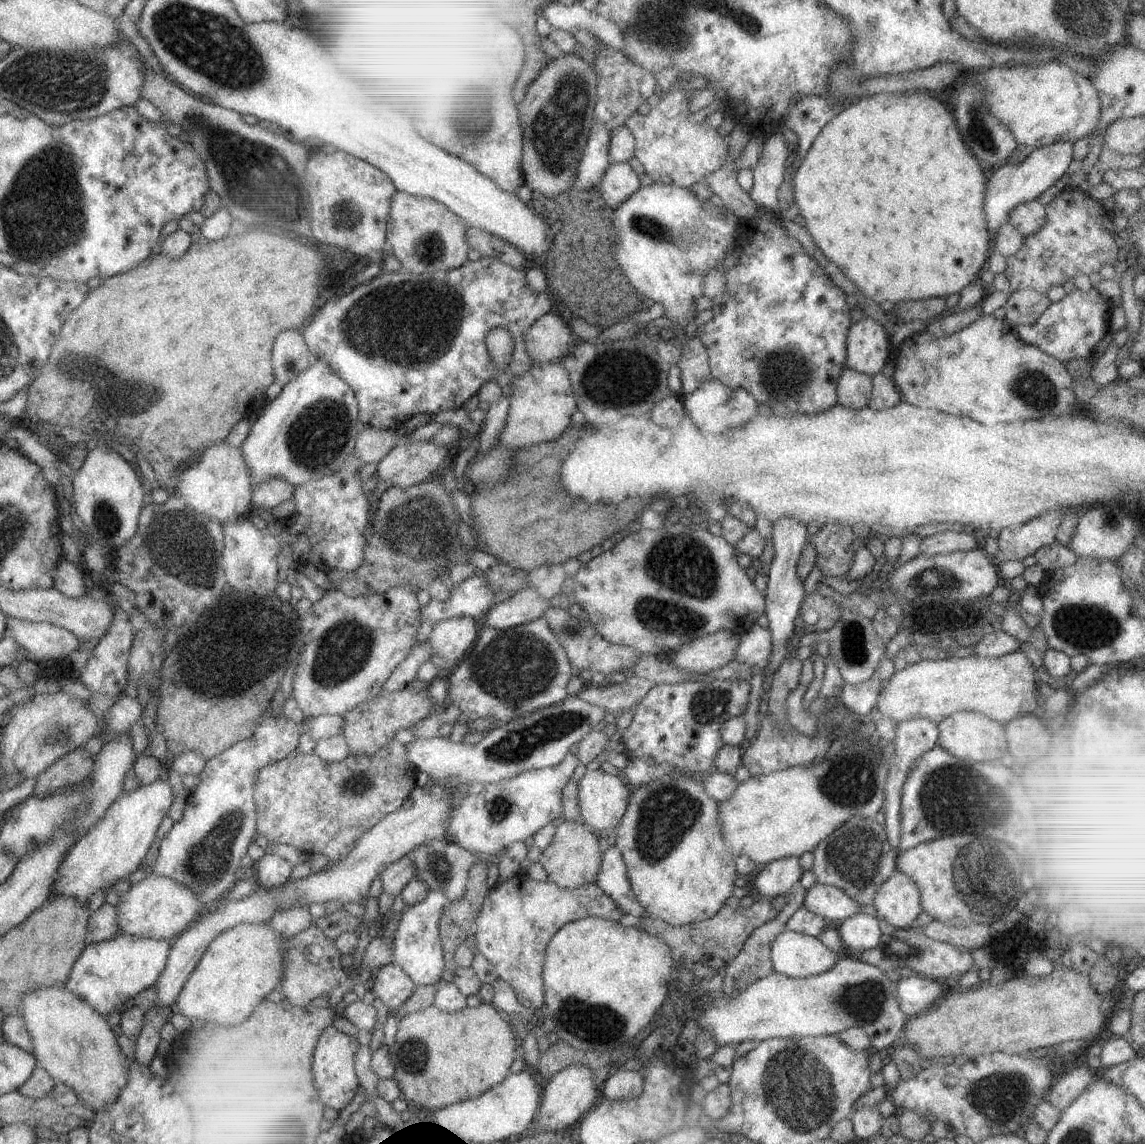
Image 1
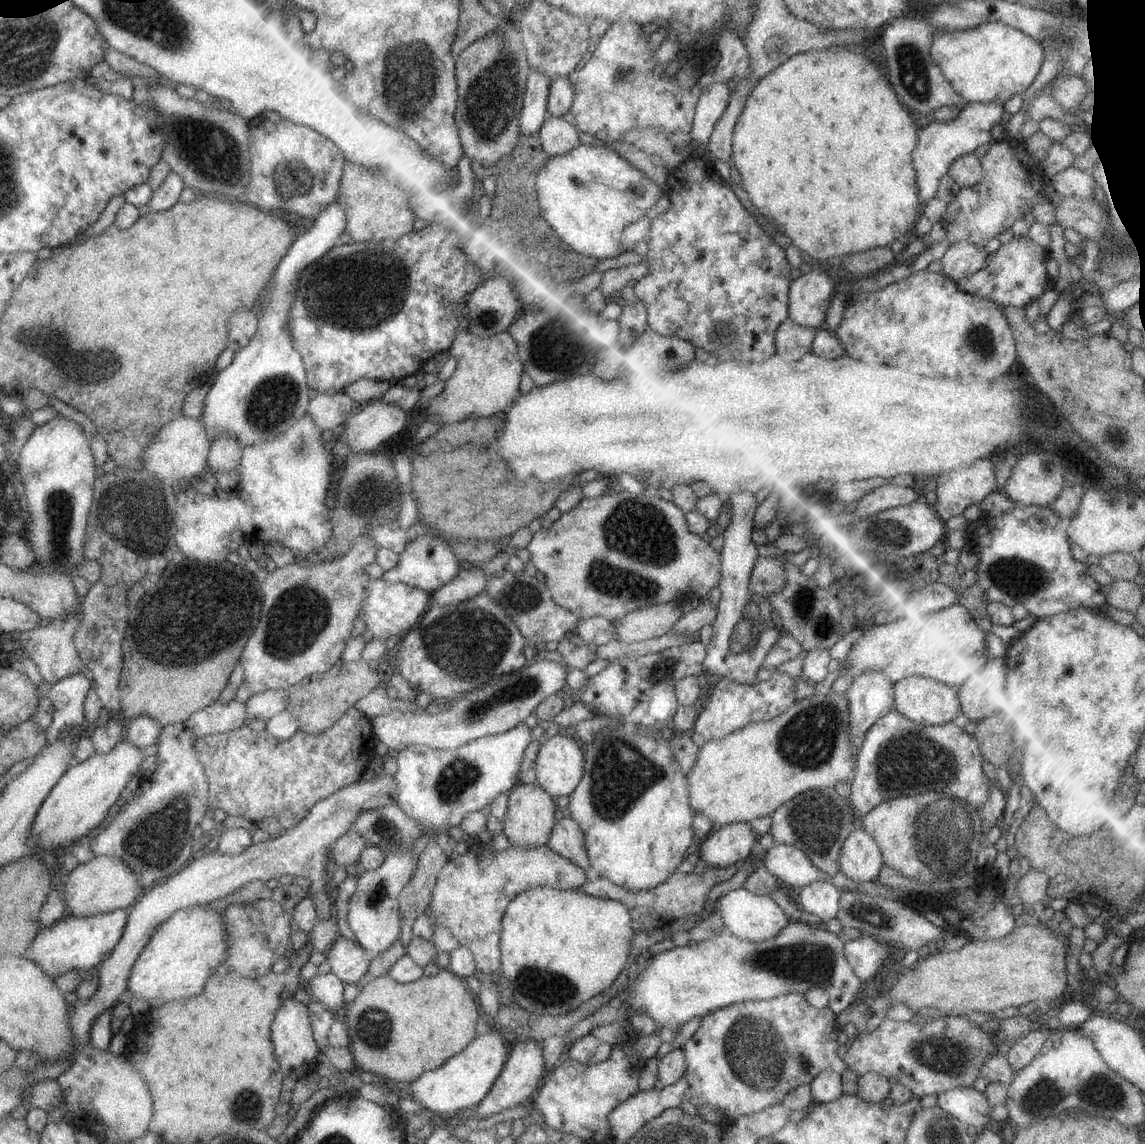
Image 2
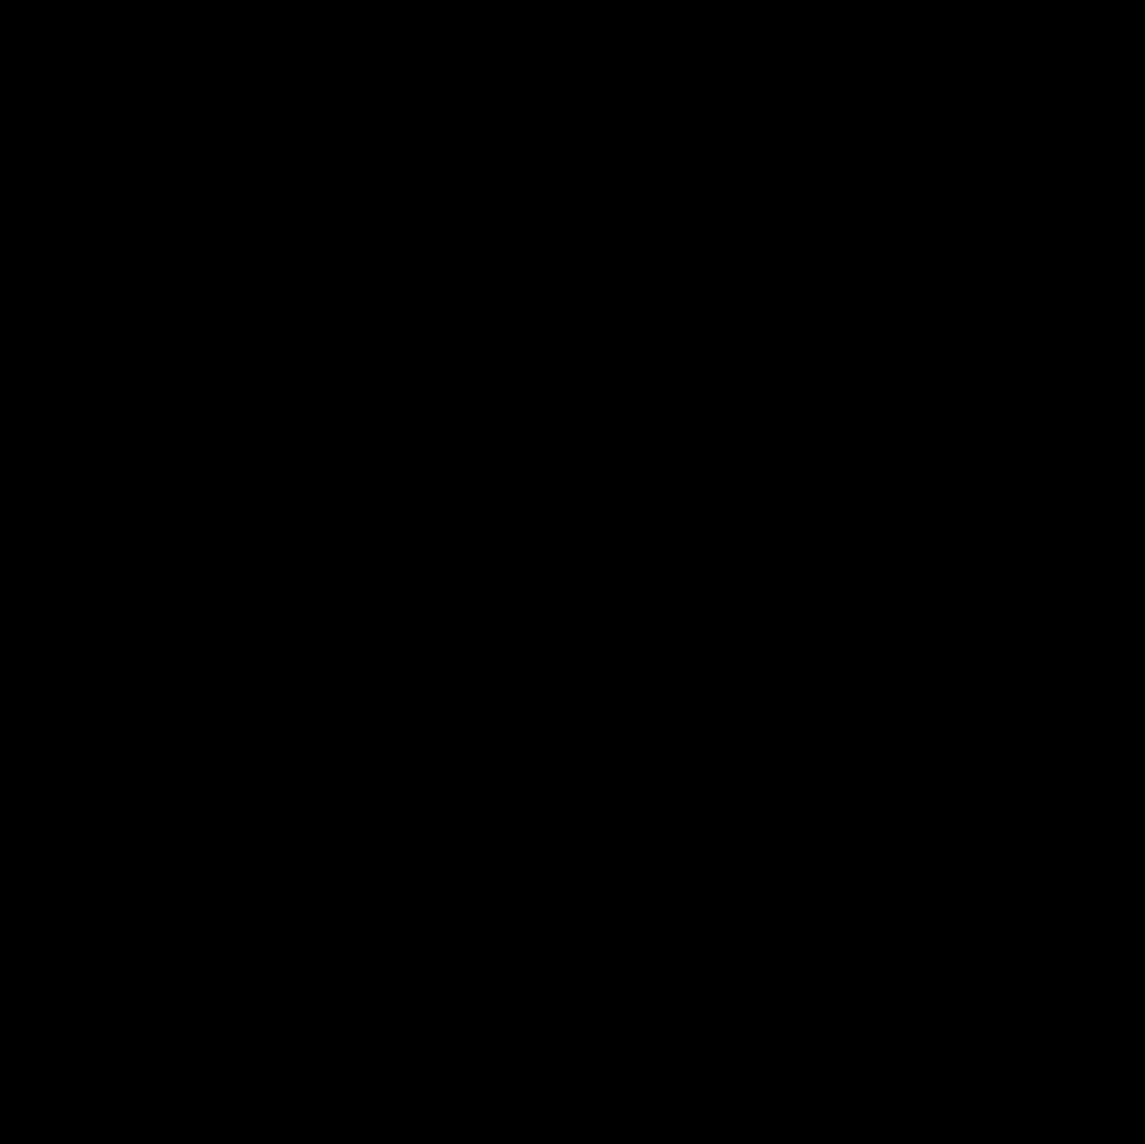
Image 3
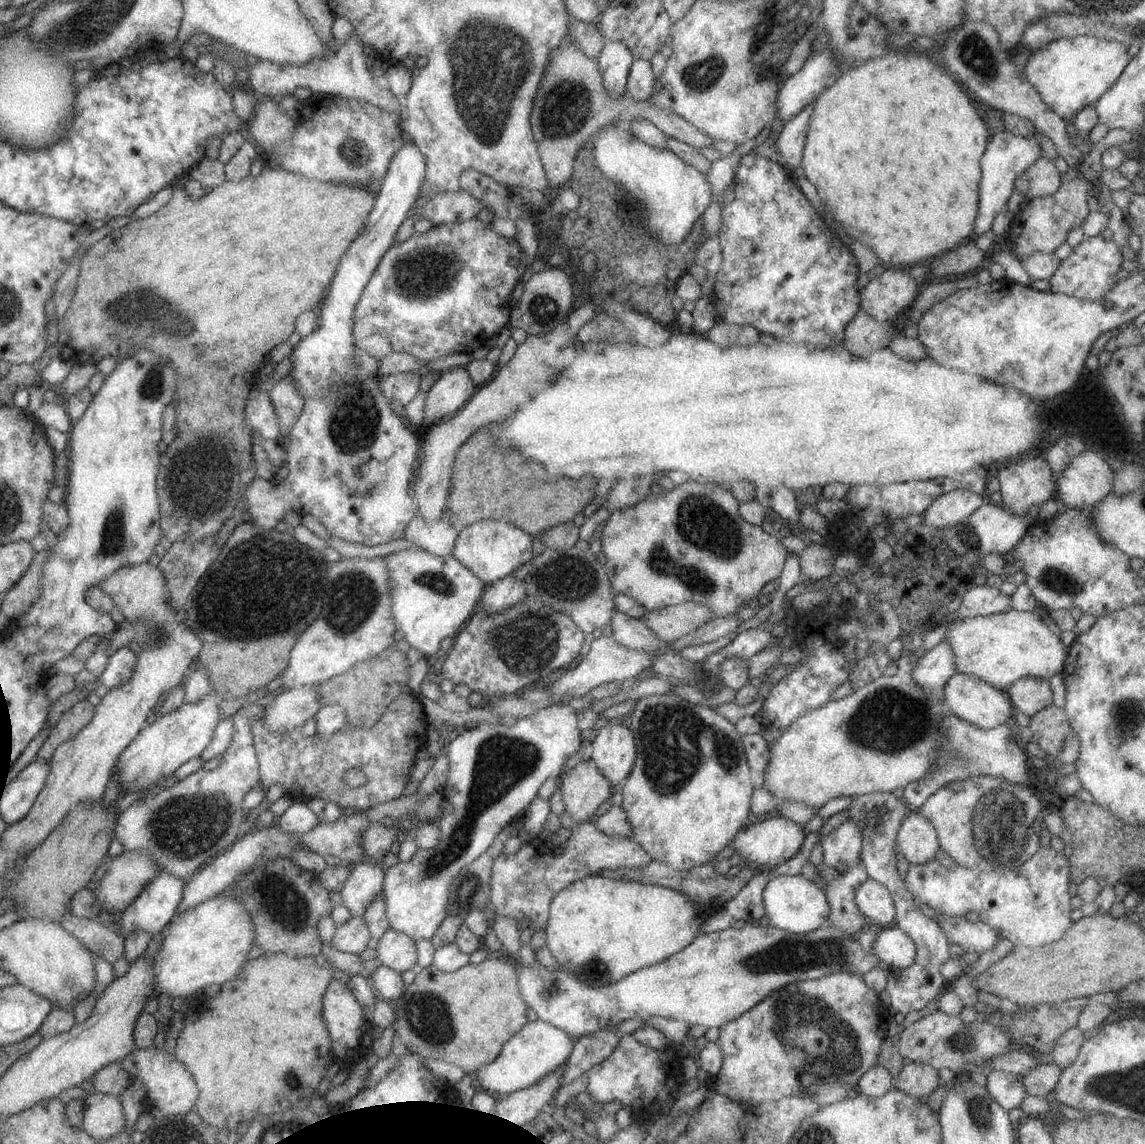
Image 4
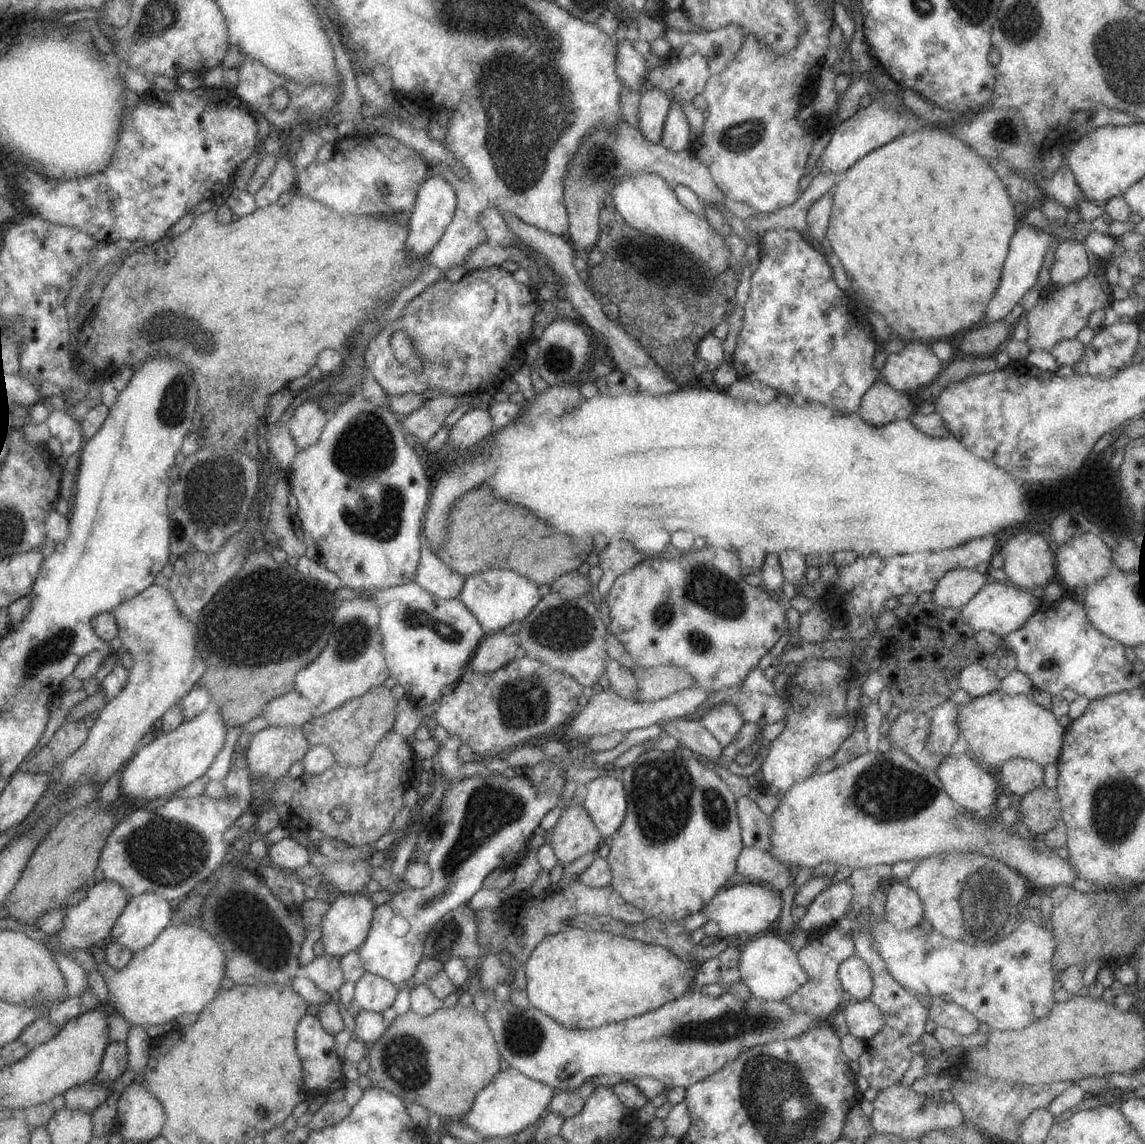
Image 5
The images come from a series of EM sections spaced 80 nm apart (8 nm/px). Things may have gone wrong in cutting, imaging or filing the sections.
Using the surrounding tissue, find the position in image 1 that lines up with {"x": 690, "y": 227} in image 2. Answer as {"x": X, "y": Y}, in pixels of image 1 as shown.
{"x": 752, "y": 272}

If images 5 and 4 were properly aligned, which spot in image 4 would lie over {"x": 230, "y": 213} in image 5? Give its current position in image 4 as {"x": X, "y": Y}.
{"x": 201, "y": 186}

